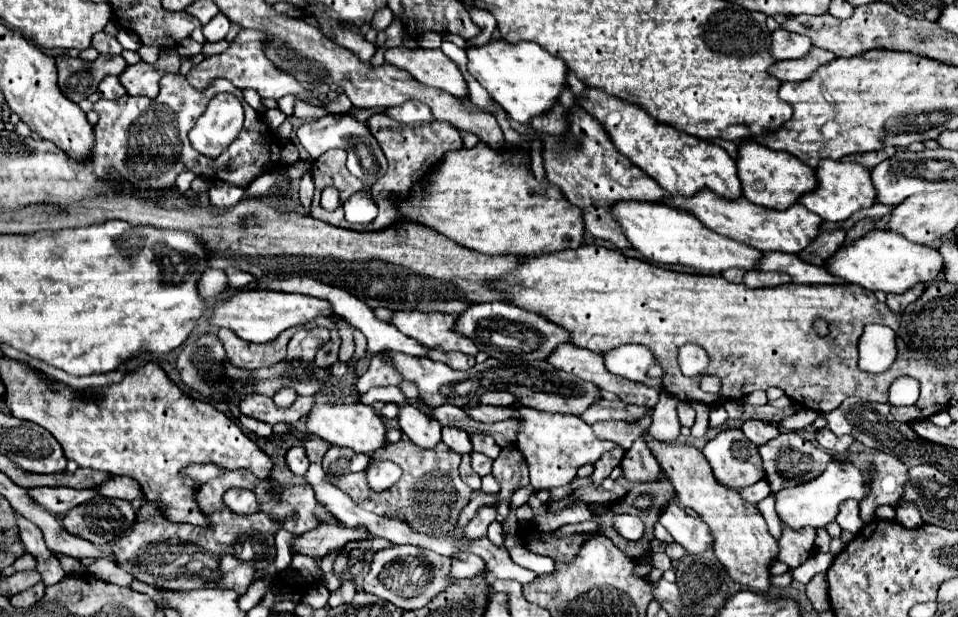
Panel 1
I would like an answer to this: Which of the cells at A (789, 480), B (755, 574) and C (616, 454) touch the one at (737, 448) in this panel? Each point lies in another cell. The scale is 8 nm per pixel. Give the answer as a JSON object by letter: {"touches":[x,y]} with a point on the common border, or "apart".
{"A":{"touches":[762,462]},"B":{"touches":[714,473]},"C":"apart"}

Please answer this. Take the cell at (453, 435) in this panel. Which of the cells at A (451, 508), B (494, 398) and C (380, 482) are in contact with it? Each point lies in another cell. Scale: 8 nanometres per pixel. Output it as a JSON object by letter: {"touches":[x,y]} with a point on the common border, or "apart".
{"A":{"touches":[451,448]},"B":"apart","C":"apart"}

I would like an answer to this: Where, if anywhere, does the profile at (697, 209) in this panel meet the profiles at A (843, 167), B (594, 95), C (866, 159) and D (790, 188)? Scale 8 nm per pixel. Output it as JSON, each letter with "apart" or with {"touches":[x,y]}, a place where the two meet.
{"A":{"touches":[811,211]},"B":{"touches":[712,192]},"C":"apart","D":{"touches":[766,206]}}

